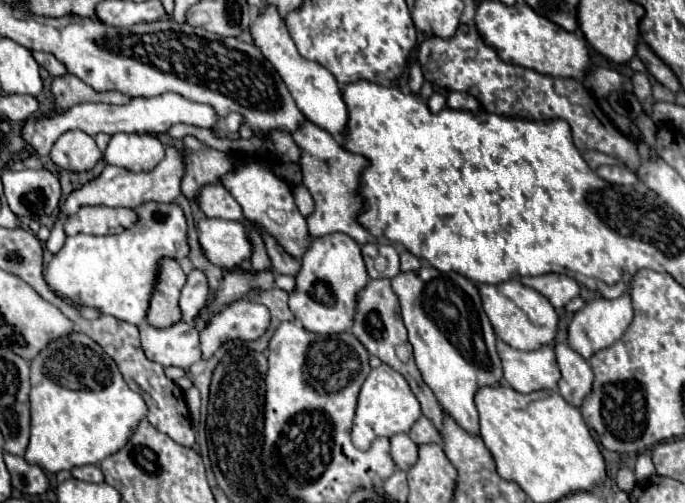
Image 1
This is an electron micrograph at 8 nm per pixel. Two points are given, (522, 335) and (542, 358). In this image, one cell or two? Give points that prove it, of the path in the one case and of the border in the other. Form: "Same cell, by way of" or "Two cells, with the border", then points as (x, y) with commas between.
Two cells, with the border (498, 338), (503, 339), (505, 343), (521, 351), (536, 351), (547, 345), (554, 346)

